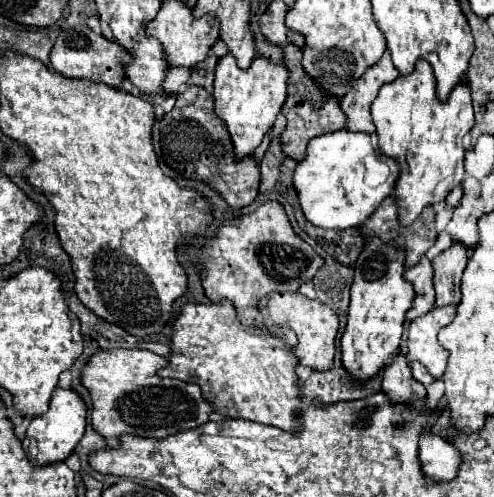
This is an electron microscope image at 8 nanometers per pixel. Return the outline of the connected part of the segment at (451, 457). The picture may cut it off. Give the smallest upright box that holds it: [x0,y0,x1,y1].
[419,431,461,481]

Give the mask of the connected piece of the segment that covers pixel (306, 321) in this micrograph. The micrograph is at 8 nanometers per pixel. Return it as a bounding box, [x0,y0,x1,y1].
[259,293,339,371]

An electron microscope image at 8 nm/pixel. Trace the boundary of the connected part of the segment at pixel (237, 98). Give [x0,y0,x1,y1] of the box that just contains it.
[213,53,289,159]

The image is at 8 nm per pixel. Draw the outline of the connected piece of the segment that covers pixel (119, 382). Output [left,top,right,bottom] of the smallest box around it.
[81,349,213,439]

